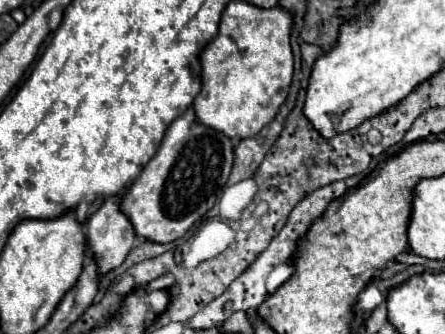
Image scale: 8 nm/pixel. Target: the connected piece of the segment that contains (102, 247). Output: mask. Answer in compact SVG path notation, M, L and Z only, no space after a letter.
M109 197L101 209L89 219L85 229L87 251L93 255L99 275L117 269L133 247L135 231L119 209L121 197Z

